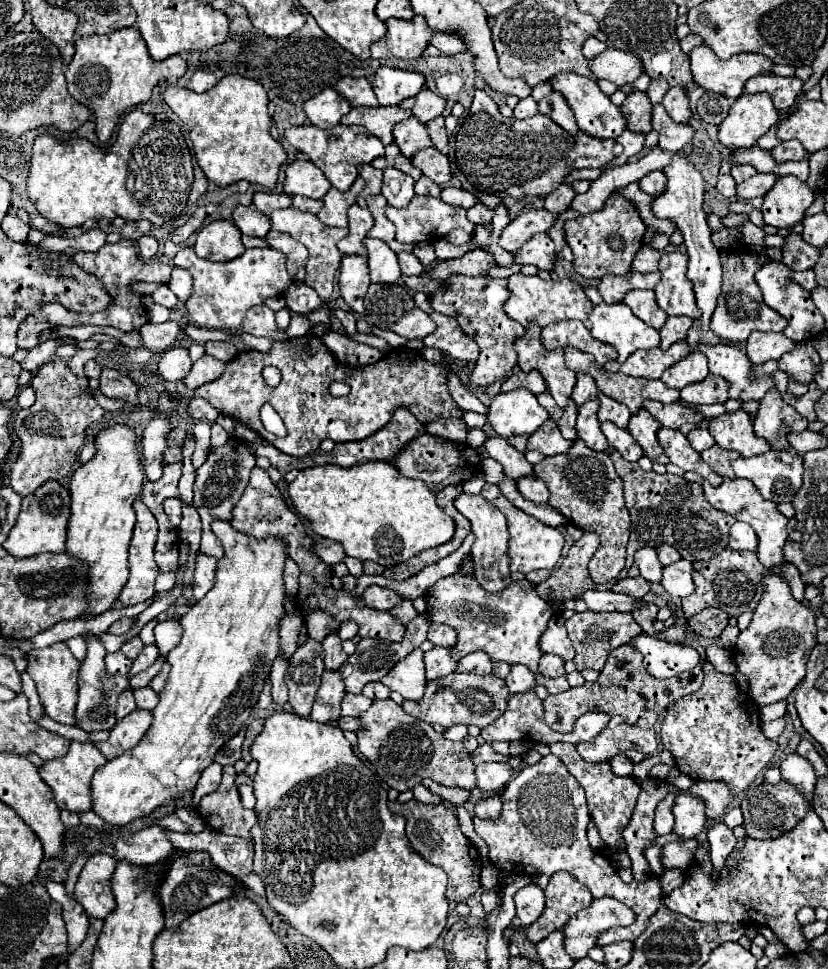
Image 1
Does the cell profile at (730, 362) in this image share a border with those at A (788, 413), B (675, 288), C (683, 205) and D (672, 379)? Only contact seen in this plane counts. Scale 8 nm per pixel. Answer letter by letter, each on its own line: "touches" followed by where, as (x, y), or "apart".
A: touches (766, 392)
B: apart
C: touches (707, 343)
D: touches (706, 359)

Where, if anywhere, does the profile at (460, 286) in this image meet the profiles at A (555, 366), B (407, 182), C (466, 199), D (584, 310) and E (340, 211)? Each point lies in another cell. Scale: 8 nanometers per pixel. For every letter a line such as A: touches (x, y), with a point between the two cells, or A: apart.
A: touches (516, 350)
B: apart
C: apart
D: touches (505, 301)
E: apart

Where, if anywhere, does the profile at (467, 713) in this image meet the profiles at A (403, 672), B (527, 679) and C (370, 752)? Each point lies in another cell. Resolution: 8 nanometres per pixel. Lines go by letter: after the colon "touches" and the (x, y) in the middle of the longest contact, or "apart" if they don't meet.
A: touches (422, 694)
B: touches (506, 686)
C: touches (414, 716)

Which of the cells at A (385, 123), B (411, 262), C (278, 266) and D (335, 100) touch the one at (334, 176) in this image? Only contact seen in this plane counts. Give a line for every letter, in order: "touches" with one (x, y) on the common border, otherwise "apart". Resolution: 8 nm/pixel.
A: touches (366, 131)
B: apart
C: apart
D: touches (324, 128)

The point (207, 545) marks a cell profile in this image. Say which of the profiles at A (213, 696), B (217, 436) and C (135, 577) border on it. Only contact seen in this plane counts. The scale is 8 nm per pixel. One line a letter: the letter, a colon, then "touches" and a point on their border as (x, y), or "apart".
A: touches (216, 535)
B: touches (221, 445)
C: apart

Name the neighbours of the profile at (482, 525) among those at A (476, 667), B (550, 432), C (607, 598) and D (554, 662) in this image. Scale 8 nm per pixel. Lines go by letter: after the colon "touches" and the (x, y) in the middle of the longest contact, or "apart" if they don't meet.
A: apart
B: apart
C: apart
D: apart

